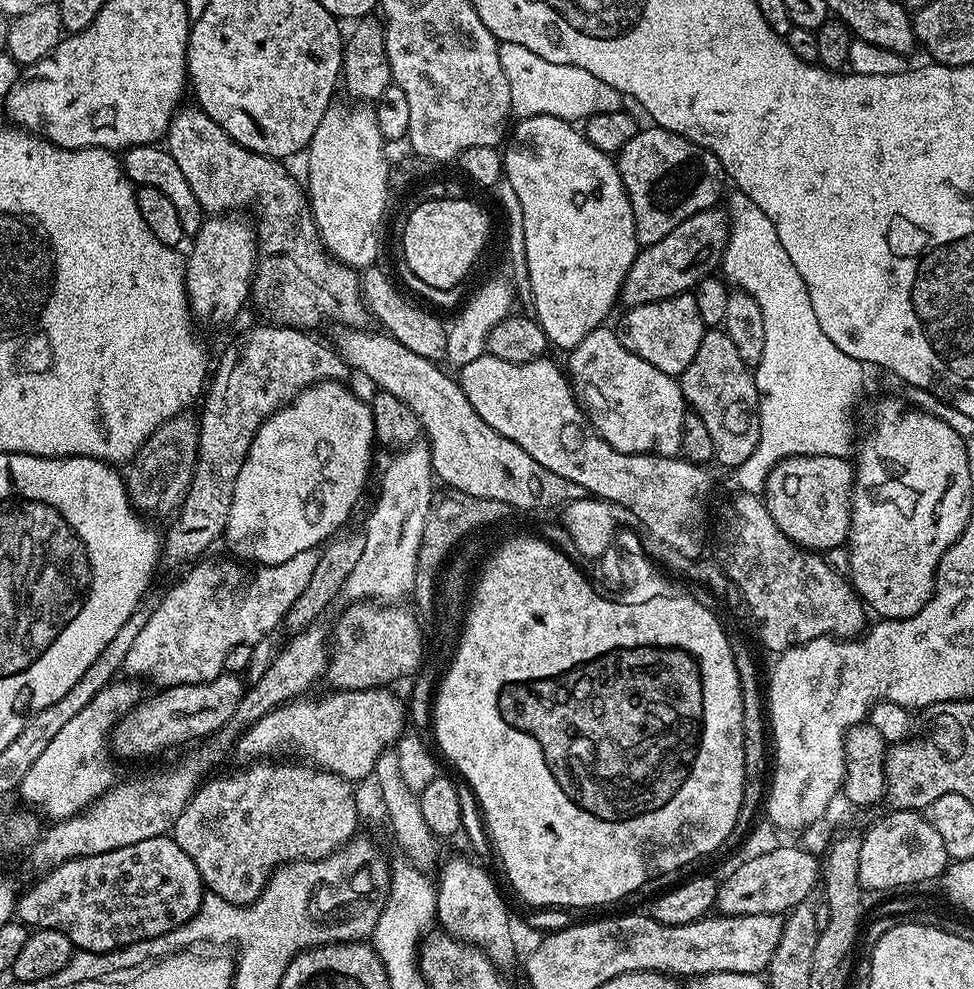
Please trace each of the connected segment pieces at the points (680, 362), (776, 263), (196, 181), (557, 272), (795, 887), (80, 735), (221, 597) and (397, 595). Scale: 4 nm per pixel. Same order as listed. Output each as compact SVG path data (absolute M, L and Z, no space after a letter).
M685 294L650 302L646 306L634 306L623 314L625 316L621 318L620 328L618 327L622 346L626 346L630 354L638 354L638 358L650 362L650 366L658 366L658 370L679 377L686 366L690 366L694 354L698 354L706 325L698 314L695 295Z
M739 190L726 203L728 214L728 245L722 261L722 276L729 285L739 291L750 294L758 306L762 306L762 323L766 326L766 343L762 349L762 358L754 365L756 389L760 395L760 437L754 454L734 470L737 489L753 494L763 493L764 483L770 470L780 460L788 456L842 456L847 457L853 451L852 411L860 400L860 391L864 388L865 365L842 354L830 338L818 326L814 315L814 306L810 306L810 294L802 274L794 270L790 254L786 254L782 242L778 242L778 230L746 194Z
M181 107L168 124L166 147L168 152L178 162L186 182L190 182L190 190L194 190L194 198L204 207L208 214L236 214L242 209L252 208L256 215L254 229L258 237L258 259L255 265L255 275L251 283L251 299L275 323L285 327L295 327L301 330L314 330L323 320L336 322L335 325L345 328L363 329L370 320L368 307L362 297L359 273L339 260L332 259L324 251L324 243L316 229L312 217L312 205L308 203L305 189L283 168L279 159L263 156L257 152L246 150L218 122L214 122L201 112L199 107Z
M526 116L517 119L506 143L503 145L502 155L503 179L510 186L514 186L514 194L518 194L518 202L522 202L522 218L525 222L526 266L529 267L529 288L532 291L536 320L542 326L549 345L553 349L574 349L578 346L578 342L582 342L582 338L586 338L586 334L590 334L607 321L604 319L611 314L612 307L617 307L620 299L620 287L638 251L634 210L630 206L626 186L622 182L620 171L616 168L616 160L609 153L598 150L598 146L590 146L590 142L584 137L583 131L562 118Z
M772 848L761 856L752 856L728 877L719 881L716 908L726 916L745 916L763 912L787 913L813 895L818 888L818 860L804 848Z
M113 679L84 710L75 714L26 771L18 787L18 795L41 817L49 816L49 821L55 822L77 816L113 787L112 768L108 765L112 727L142 699L139 686L131 684L136 682L122 679Z
M313 550L294 554L286 562L249 566L236 558L228 560L208 560L200 558L191 565L185 574L164 598L159 601L154 614L146 626L138 633L124 662L124 668L132 671L133 677L145 676L148 680L160 684L161 689L173 688L179 684L201 684L218 678L224 672L226 654L239 644L257 644L261 638L275 633L285 614L294 606L298 594L306 590L310 578L314 578L314 566L318 566L320 552Z
M419 440L390 459L382 476L374 511L364 526L366 543L363 553L344 583L343 595L356 602L371 600L394 604L414 589L422 531L436 492L432 452L427 441Z

